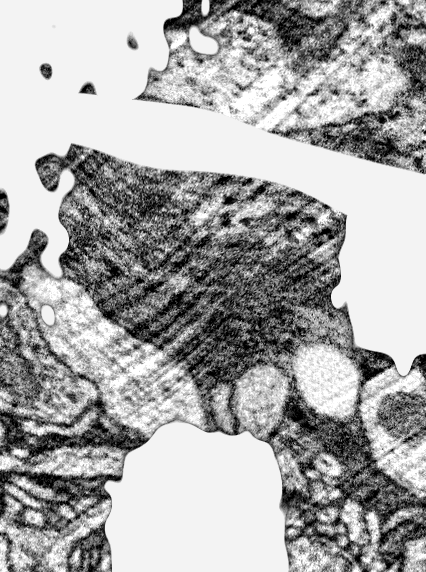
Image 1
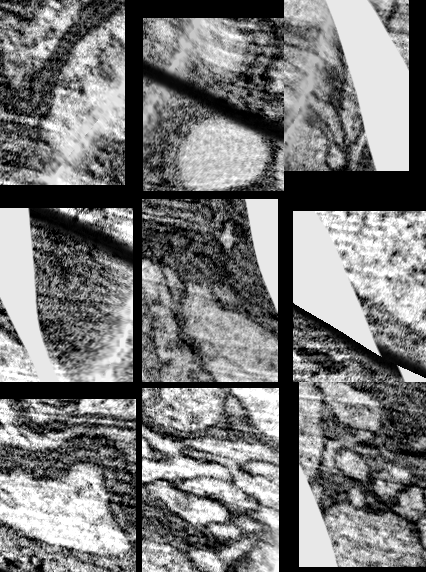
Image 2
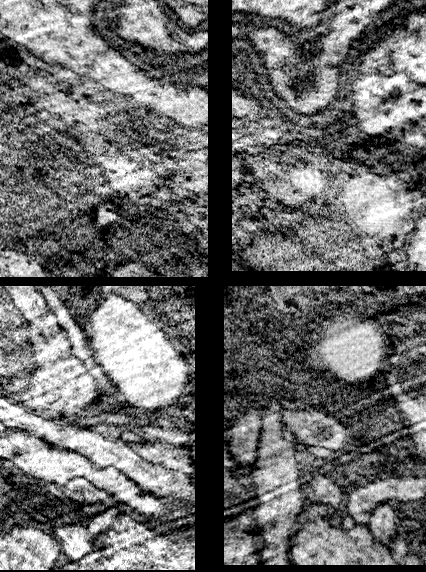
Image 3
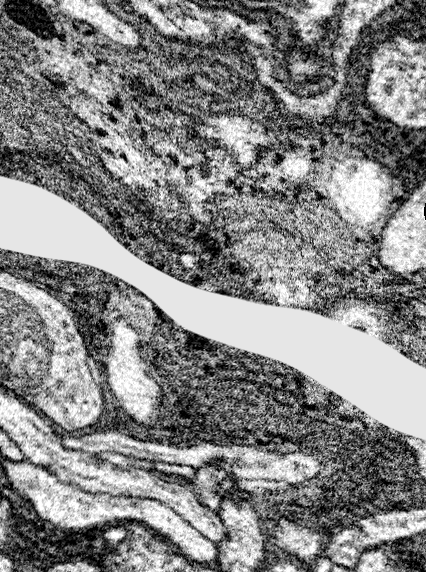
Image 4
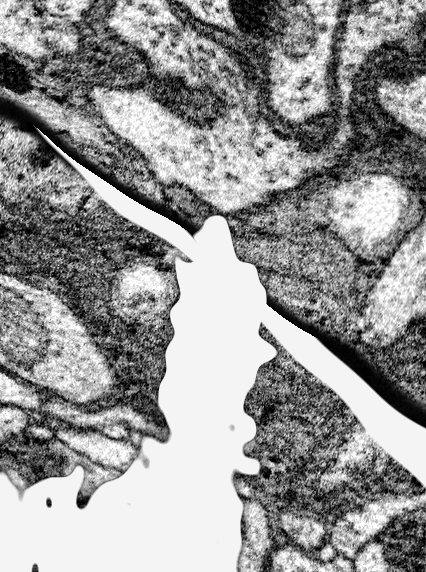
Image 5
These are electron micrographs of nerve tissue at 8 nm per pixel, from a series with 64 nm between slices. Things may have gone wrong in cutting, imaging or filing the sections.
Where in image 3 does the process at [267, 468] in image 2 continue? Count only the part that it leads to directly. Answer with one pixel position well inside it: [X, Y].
[175, 457]

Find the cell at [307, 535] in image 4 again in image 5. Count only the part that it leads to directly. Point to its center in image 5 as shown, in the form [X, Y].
[310, 533]

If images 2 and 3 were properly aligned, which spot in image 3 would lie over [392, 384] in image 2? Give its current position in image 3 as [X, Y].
[358, 411]

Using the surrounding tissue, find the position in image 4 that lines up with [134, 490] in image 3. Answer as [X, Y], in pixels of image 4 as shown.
[152, 508]

